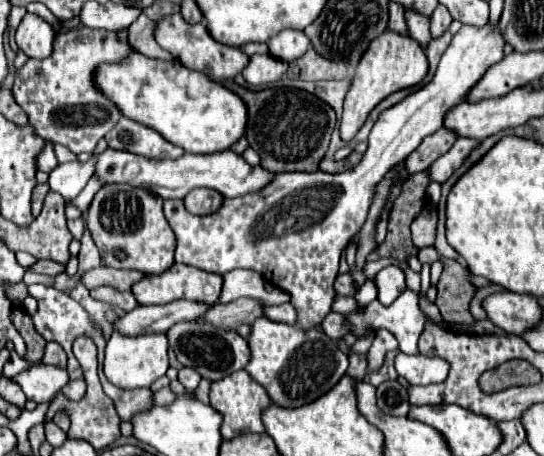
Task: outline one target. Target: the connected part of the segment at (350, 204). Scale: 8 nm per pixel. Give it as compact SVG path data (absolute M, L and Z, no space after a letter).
M491 24L481 26L481 28L463 26L463 28L453 36L449 48L447 48L445 54L441 56L441 62L439 62L439 66L437 66L437 72L435 72L433 80L431 80L425 88L419 88L417 92L409 94L405 100L401 100L399 104L395 104L393 108L385 110L385 112L379 116L379 120L375 122L375 126L373 126L373 130L371 130L371 134L369 134L369 148L367 148L367 152L365 152L361 164L355 166L353 170L347 170L347 172L341 172L341 174L327 174L327 172L321 172L321 170L319 170L319 172L313 172L313 174L305 174L305 172L283 172L283 174L277 174L277 176L273 176L273 180L271 180L265 188L261 188L259 192L245 194L245 206L225 206L225 214L193 216L193 214L189 214L189 212L185 210L183 200L165 200L165 206L163 206L165 218L167 218L169 226L173 228L175 240L177 240L177 246L175 246L175 262L189 264L189 266L197 266L197 268L201 268L201 270L205 270L205 272L215 272L215 274L225 274L225 272L229 272L229 270L233 270L233 268L251 268L251 270L263 274L265 280L273 280L273 278L275 278L275 286L279 286L281 290L289 292L289 296L291 296L290 303L297 308L297 326L303 328L303 330L315 328L315 326L321 324L321 320L331 312L331 302L333 302L333 298L335 298L333 282L335 282L337 272L339 272L339 256L341 256L341 252L345 250L345 246L349 244L349 240L357 234L357 230L361 230L361 224L365 222L367 212L369 212L369 198L373 198L373 186L377 186L377 182L381 182L381 174L385 174L385 170L389 170L389 166L393 166L393 162L401 162L401 158L407 158L407 156L421 144L421 140L423 140L425 136L437 132L437 130L443 126L445 112L449 112L453 106L459 106L461 102L465 102L469 90L483 78L483 74L487 72L487 68L493 66L493 64L497 64L497 62L501 62L501 58L503 58L503 46L505 46L505 40L501 38L499 26L497 26L497 28L491 28Z

